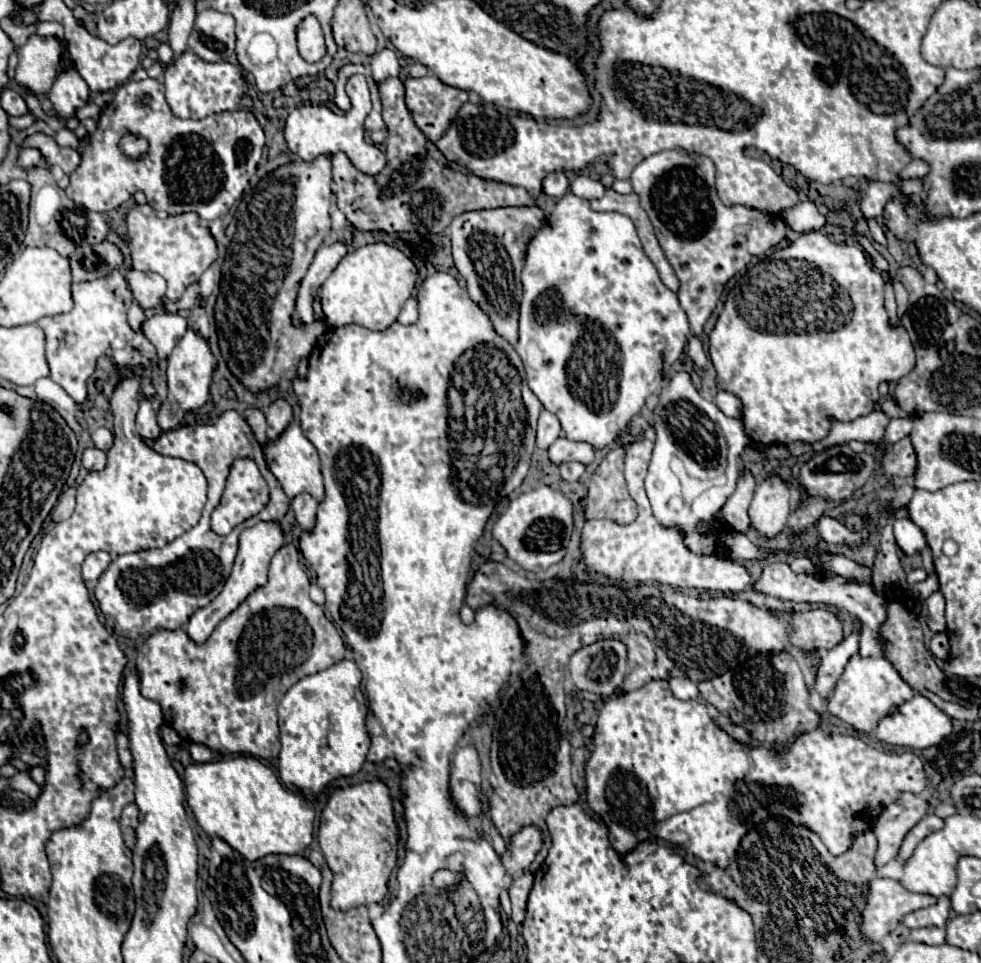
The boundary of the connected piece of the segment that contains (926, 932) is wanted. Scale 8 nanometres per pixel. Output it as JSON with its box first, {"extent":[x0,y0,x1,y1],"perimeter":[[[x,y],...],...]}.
{"extent":[911,928,945,944],"perimeter":[[[941,928],[911,930],[911,940],[923,942],[923,944],[943,944],[945,942],[945,930],[941,930]]]}

